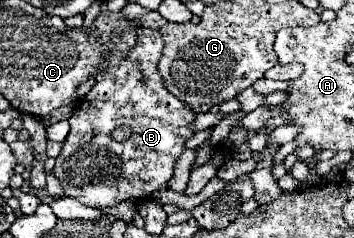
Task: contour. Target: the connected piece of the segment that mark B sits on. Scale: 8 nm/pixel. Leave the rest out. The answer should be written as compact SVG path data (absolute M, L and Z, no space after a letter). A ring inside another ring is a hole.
M139 28L137 34L137 44L129 50L129 56L123 60L119 56L111 56L109 68L95 76L95 86L77 102L77 112L69 118L71 132L63 142L63 150L57 156L53 170L55 178L59 178L63 184L65 196L71 196L91 208L115 206L129 198L147 200L153 192L165 190L169 178L173 176L173 164L185 150L185 140L193 136L189 124L195 120L195 112L167 92L163 78L157 72L157 62L163 52L161 34L149 28ZM117 126L129 126L131 136L123 142L115 142L111 132Z

